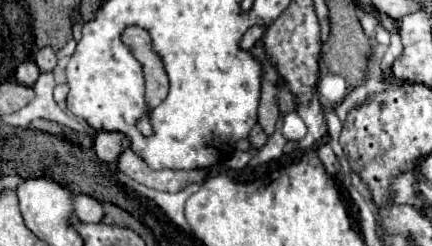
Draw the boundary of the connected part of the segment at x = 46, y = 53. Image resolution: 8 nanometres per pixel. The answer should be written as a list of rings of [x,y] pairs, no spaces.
[[[45,46],[45,48],[39,48],[35,52],[35,64],[41,68],[41,70],[53,70],[55,64],[57,64],[57,54],[51,46]]]

